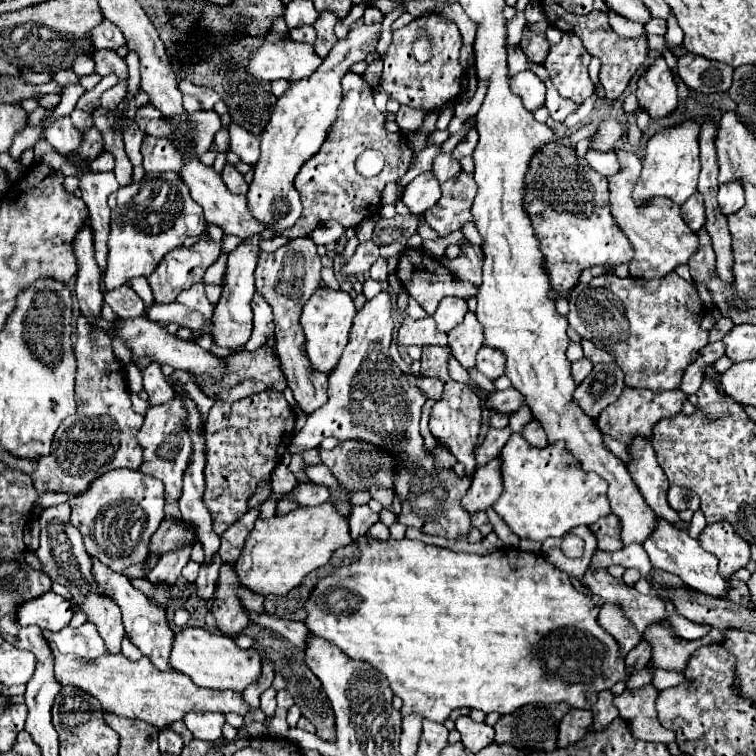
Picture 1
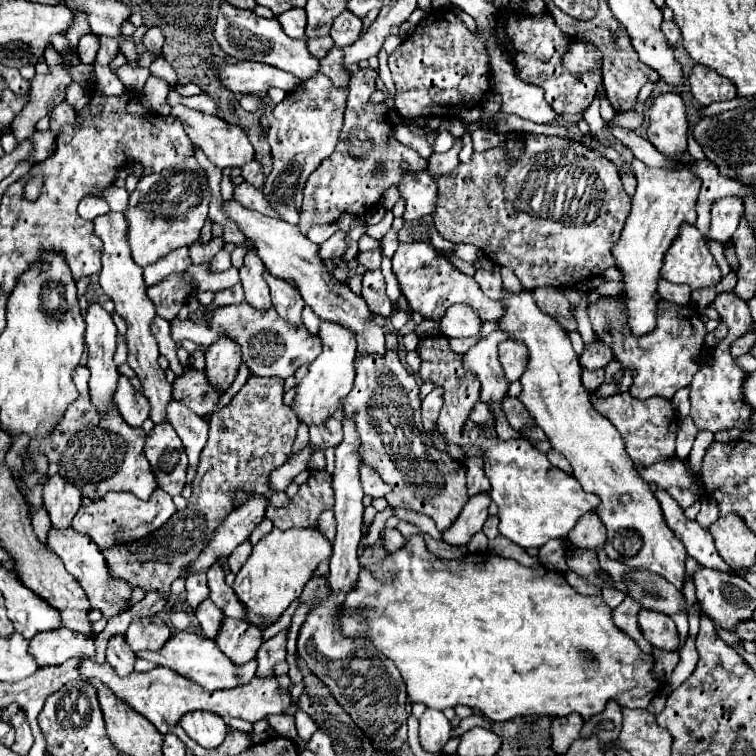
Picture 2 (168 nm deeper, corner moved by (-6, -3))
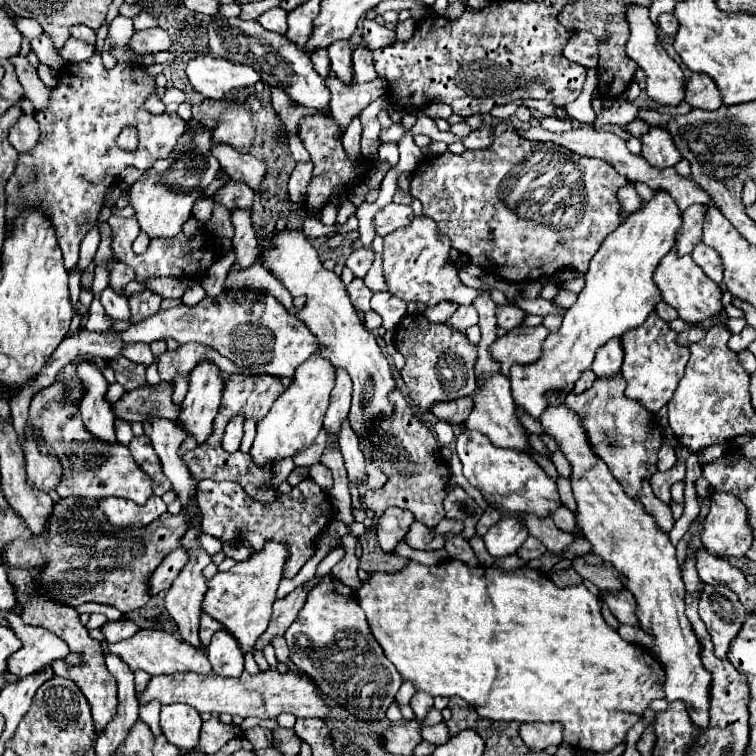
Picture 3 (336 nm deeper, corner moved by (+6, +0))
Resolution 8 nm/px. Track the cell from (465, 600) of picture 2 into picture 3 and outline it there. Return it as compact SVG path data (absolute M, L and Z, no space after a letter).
M448 559L444 563L426 567L416 561L410 561L408 567L400 573L388 575L388 573L374 573L368 583L362 585L362 589L356 593L360 607L364 609L372 635L384 649L384 655L394 663L394 667L400 671L404 679L412 679L414 685L432 697L442 695L442 697L452 697L458 695L464 701L468 701L480 717L484 719L494 719L494 721L518 721L518 723L532 723L534 721L558 721L564 725L564 743L572 745L574 749L586 749L594 753L606 753L614 749L616 745L626 741L628 729L642 717L642 713L650 707L650 701L662 699L662 683L664 683L664 669L660 663L650 655L646 647L634 645L624 641L616 629L612 629L601 613L601 601L596 595L585 587L584 584L568 586L564 588L556 587L546 573L540 573L536 569L518 569L518 571L506 571L502 573L500 569L494 567L470 567L458 559Z

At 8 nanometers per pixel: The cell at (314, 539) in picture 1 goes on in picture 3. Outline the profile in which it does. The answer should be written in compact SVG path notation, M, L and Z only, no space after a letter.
M268 541L266 547L258 553L254 553L248 561L236 563L226 573L216 573L208 581L208 591L204 595L202 611L210 617L214 617L218 623L224 625L224 629L234 635L238 647L248 653L256 645L256 639L266 631L270 615L272 615L272 603L276 601L276 589L282 579L284 559L288 557L288 551L284 543L272 543Z

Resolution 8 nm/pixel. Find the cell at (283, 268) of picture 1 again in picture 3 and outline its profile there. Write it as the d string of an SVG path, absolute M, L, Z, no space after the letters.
M320 433L320 435L316 437L316 441L312 443L312 447L308 447L306 451L296 453L294 463L296 463L298 467L312 467L312 465L320 463L320 457L322 457L324 447L326 447L326 433Z

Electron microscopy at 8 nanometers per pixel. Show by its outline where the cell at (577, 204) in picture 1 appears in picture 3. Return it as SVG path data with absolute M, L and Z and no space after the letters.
M500 121L496 127L494 127L494 143L490 145L490 149L484 149L484 151L464 151L462 155L454 155L450 151L444 151L442 155L428 155L420 161L420 165L414 169L412 173L412 181L410 181L410 195L416 197L420 203L422 203L422 209L424 209L424 215L432 217L438 225L438 229L450 237L452 241L452 247L470 259L470 263L482 267L486 273L494 273L510 283L520 283L520 281L538 281L540 277L552 277L558 269L562 267L572 267L572 269L578 269L580 273L584 273L588 269L588 263L590 259L594 257L594 253L598 251L600 243L622 223L620 221L620 205L618 205L618 199L616 199L616 191L620 187L624 187L628 183L628 179L624 179L624 176L616 175L616 171L612 171L612 167L608 167L608 163L600 161L600 159L588 159L588 157L582 157L582 155L576 155L556 143L532 143L532 141L526 141L522 137L518 137L512 129L512 125L508 125L506 121Z

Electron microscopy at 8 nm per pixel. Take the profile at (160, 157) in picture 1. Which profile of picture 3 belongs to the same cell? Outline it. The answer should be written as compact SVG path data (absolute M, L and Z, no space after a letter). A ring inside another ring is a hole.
M92 55L82 63L66 63L66 67L58 73L58 85L52 89L48 99L48 107L36 111L36 121L40 125L40 139L28 153L22 153L16 165L16 171L8 179L6 185L6 219L16 219L22 207L32 207L34 203L44 203L42 211L52 219L58 235L58 245L64 253L66 269L70 271L78 263L78 249L82 237L96 225L98 213L104 207L104 193L110 189L122 169L136 167L140 171L148 171L154 161L168 159L172 149L176 147L178 137L186 131L186 123L176 113L154 115L146 111L144 101L156 89L154 75L150 75L142 65L126 65L116 63L116 67L106 69L100 55ZM124 127L134 127L138 131L138 147L134 151L118 149L116 139Z

